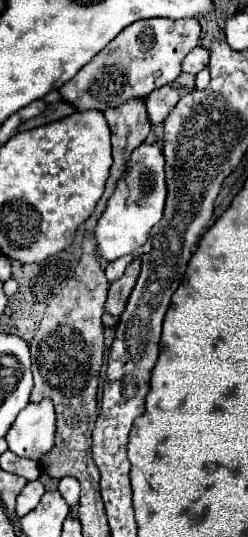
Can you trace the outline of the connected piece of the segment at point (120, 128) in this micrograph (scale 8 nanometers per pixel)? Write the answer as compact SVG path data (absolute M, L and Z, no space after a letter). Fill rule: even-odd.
M130 98L128 102L120 104L118 108L104 110L104 116L106 116L108 126L112 130L114 164L110 168L110 178L106 182L106 192L102 194L94 216L84 222L86 230L90 230L96 224L96 220L98 220L100 212L104 210L106 200L112 194L116 182L120 180L120 176L124 176L124 170L128 166L128 158L130 158L132 148L136 148L136 144L142 144L152 130L152 122L148 118L144 98Z

